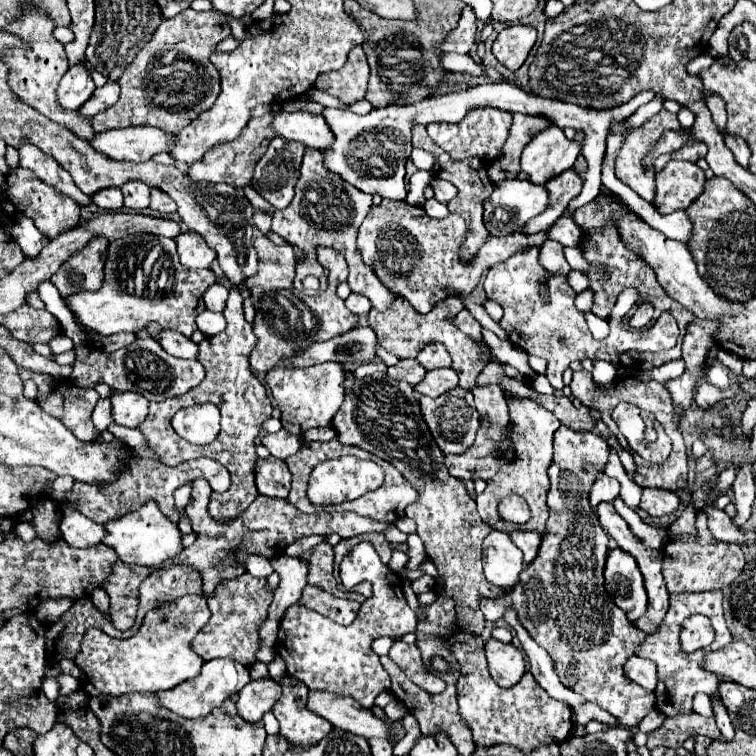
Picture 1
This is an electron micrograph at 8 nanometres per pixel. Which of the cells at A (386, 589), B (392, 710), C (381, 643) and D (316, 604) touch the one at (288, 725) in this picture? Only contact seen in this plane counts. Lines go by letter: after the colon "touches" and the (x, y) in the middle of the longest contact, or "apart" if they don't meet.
A: touches (299, 680)
B: apart
C: apart
D: apart

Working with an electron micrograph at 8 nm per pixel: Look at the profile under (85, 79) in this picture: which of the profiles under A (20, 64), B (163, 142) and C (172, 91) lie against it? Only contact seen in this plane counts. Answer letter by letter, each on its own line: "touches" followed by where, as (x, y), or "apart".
A: touches (57, 95)
B: apart
C: apart

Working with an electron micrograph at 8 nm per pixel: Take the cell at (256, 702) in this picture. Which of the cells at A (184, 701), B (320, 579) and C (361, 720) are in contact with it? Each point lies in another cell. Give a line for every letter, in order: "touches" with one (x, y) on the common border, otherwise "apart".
A: touches (242, 687)
B: apart
C: apart

